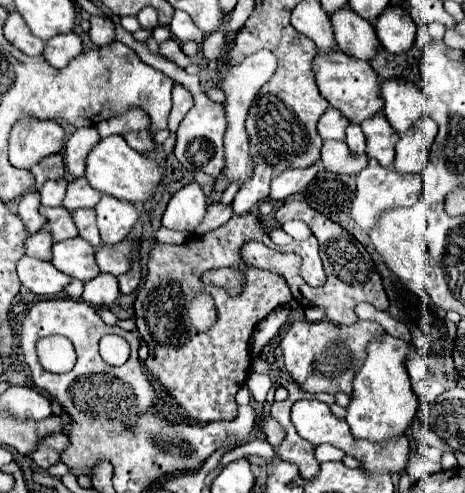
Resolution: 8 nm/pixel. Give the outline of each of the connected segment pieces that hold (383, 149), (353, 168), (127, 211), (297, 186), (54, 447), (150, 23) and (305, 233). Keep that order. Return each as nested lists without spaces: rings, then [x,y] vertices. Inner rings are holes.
[[[377,114],[365,122],[361,122],[361,128],[365,132],[365,154],[369,158],[375,158],[381,166],[391,166],[395,158],[395,142],[399,140],[399,134],[391,128],[391,124],[385,120],[383,114]]]
[[[327,140],[321,146],[321,160],[323,166],[333,174],[357,176],[367,166],[369,158],[365,154],[351,154],[345,142]]]
[[[103,196],[97,210],[97,226],[101,232],[103,244],[119,244],[127,238],[127,234],[133,230],[133,226],[143,216],[143,210],[139,210],[133,204],[125,204],[121,200],[113,200],[109,196]]]
[[[319,162],[311,164],[307,168],[289,168],[289,170],[283,170],[281,174],[277,174],[271,180],[269,198],[275,200],[275,202],[285,200],[287,196],[291,196],[291,194],[299,192],[301,188],[305,188],[315,178],[317,172],[319,172]]]
[[[55,432],[51,436],[45,436],[39,440],[37,448],[31,450],[27,456],[35,462],[35,466],[47,470],[51,464],[59,462],[59,452],[67,446],[67,436],[63,432]]]
[[[143,8],[139,12],[137,20],[139,20],[139,24],[141,24],[143,30],[153,30],[153,28],[159,26],[159,22],[157,22],[157,10],[155,8]]]
[[[285,222],[281,228],[283,228],[287,234],[291,234],[293,238],[297,238],[297,240],[305,240],[305,238],[311,236],[311,230],[309,230],[303,222]]]

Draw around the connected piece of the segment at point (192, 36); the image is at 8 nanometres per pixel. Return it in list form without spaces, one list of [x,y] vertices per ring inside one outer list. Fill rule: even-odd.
[[[181,10],[175,12],[173,22],[171,22],[169,28],[171,28],[171,34],[173,34],[177,40],[181,40],[181,42],[191,40],[191,42],[201,44],[201,42],[205,40],[205,34],[189,20],[189,14],[185,14],[185,12],[181,12]]]

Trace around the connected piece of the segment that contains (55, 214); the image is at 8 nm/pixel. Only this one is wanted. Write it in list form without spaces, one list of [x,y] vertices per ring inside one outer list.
[[[41,206],[39,212],[43,216],[47,216],[47,220],[49,220],[49,232],[53,234],[55,242],[61,242],[61,240],[77,236],[77,226],[75,226],[73,216],[71,216],[71,212],[67,208],[63,208],[63,206],[57,206],[57,208]]]

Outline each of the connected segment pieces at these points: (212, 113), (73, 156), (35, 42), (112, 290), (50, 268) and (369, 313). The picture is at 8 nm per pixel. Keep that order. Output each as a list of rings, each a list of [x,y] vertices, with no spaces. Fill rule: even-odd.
[[[115,22],[115,32],[117,32],[117,40],[121,40],[123,44],[127,44],[129,48],[133,48],[137,52],[137,56],[141,60],[145,60],[145,64],[161,70],[163,74],[169,74],[175,82],[185,86],[193,98],[195,98],[195,104],[193,108],[185,114],[185,118],[181,120],[179,124],[179,130],[177,130],[177,146],[175,146],[175,156],[177,160],[191,172],[205,172],[205,174],[211,174],[211,176],[219,176],[221,170],[223,170],[223,164],[225,164],[225,152],[223,152],[223,136],[225,136],[225,130],[227,130],[227,118],[225,118],[225,108],[223,104],[217,104],[213,100],[209,100],[209,96],[203,92],[201,88],[201,82],[197,75],[190,75],[181,70],[179,66],[175,66],[173,62],[167,62],[165,58],[153,54],[145,42],[139,42],[135,40],[119,22]]]
[[[85,126],[85,128],[75,130],[75,134],[71,134],[71,138],[65,144],[65,152],[63,152],[65,168],[71,176],[75,176],[75,178],[83,176],[85,158],[97,142],[101,142],[101,136],[95,126]]]
[[[11,12],[5,24],[5,38],[23,54],[27,56],[41,56],[43,52],[43,40],[33,36],[29,32],[29,26],[25,24],[25,20],[21,18],[19,12]]]
[[[99,274],[93,280],[85,282],[85,292],[81,298],[91,306],[109,306],[117,300],[117,296],[117,278],[113,274]]]
[[[23,256],[17,264],[17,274],[21,284],[37,296],[55,296],[65,290],[71,278],[59,272],[51,262]]]
[[[359,304],[359,306],[355,308],[355,312],[357,312],[359,320],[373,320],[373,322],[379,322],[379,324],[385,328],[387,334],[397,336],[397,338],[405,338],[407,342],[411,342],[411,334],[409,334],[409,330],[407,330],[407,326],[405,326],[403,322],[391,318],[387,312],[377,310],[377,308],[373,308],[371,304]],[[365,306],[369,306],[369,310],[365,310]]]

